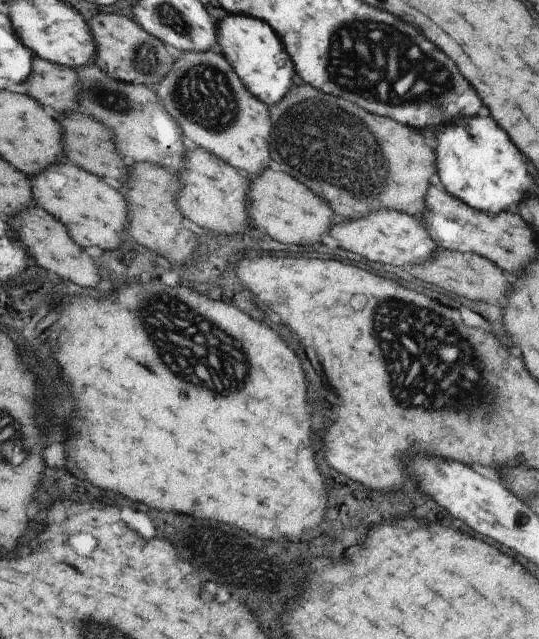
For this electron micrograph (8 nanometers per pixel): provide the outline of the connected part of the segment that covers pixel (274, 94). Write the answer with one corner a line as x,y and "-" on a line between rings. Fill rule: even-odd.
226,16
215,21
216,45
215,50
220,53
236,73
244,88
252,94
252,101
261,100
266,106
276,104
288,88
292,86
292,62
284,52
282,42
274,36
268,24
248,18
248,16

